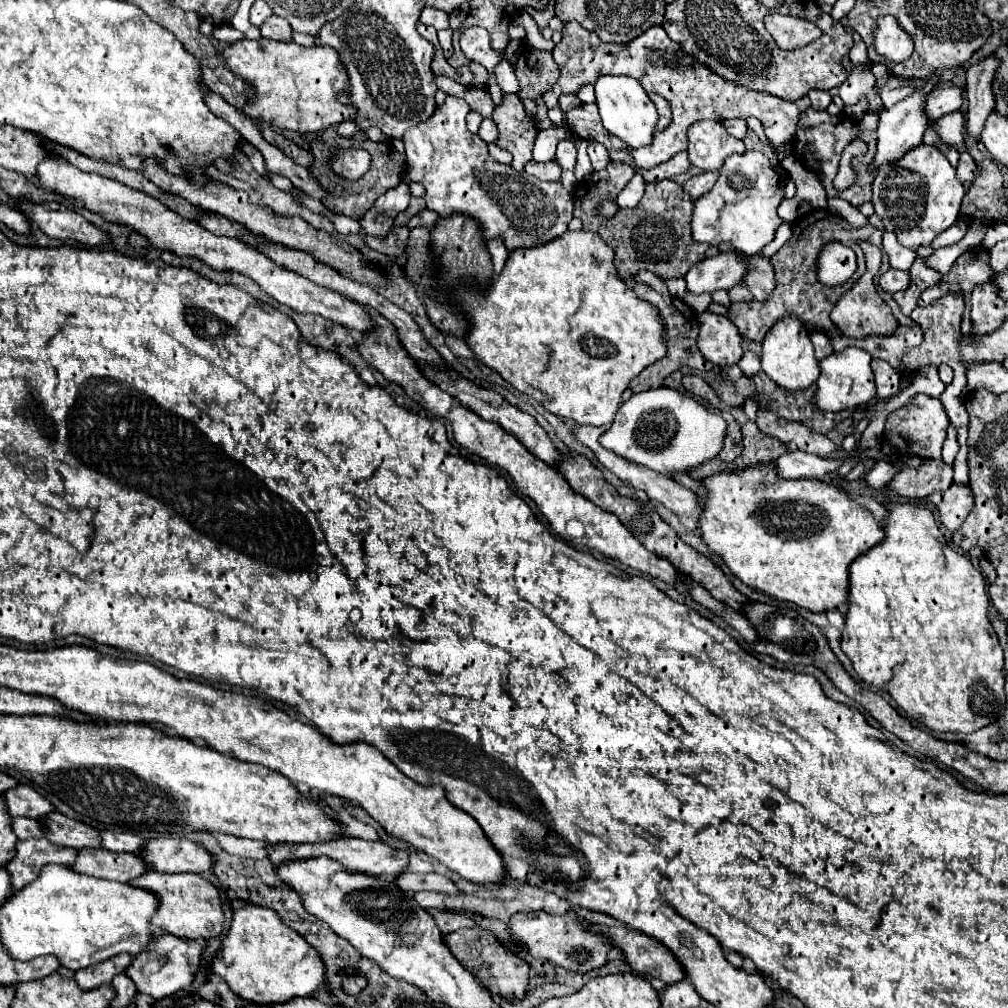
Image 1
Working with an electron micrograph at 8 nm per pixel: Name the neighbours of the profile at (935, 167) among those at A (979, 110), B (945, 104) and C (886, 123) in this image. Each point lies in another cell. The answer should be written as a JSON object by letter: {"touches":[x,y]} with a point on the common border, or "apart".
{"A":"apart","B":"apart","C":{"touches":[899,157]}}

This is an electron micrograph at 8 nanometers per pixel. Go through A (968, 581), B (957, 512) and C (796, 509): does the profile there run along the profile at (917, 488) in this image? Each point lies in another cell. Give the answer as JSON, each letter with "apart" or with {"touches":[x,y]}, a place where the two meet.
{"A":{"touches":[909,500]},"B":{"touches":[939,490]},"C":"apart"}

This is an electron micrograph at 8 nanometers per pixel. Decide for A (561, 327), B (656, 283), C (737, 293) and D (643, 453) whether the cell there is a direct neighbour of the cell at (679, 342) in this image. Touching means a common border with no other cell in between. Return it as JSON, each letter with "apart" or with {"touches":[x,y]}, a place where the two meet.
{"A":{"touches":[660,357]},"B":{"touches":[653,289]},"C":"apart","D":{"touches":[648,389]}}

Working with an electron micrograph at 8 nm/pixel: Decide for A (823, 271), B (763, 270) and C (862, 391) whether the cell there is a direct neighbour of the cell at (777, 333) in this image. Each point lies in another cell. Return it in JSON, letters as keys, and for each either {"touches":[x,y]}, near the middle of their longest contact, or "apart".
{"A":"apart","B":"apart","C":{"touches":[820,372]}}

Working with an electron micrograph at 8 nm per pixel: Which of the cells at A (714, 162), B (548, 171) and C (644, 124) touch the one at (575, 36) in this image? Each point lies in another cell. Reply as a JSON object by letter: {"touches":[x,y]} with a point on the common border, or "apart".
{"A":{"touches":[694,123]},"B":"apart","C":{"touches":[623,75]}}

